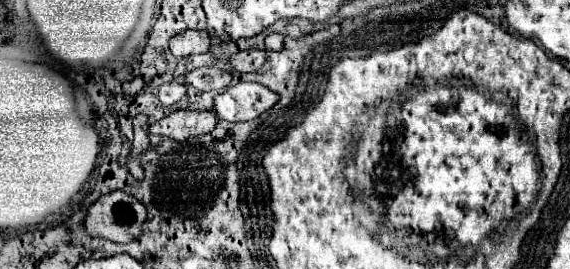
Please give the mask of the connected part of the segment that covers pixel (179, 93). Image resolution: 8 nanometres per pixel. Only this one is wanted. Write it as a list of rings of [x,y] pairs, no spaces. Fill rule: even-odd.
[[[162,83],[160,85],[160,101],[162,105],[172,105],[178,99],[182,99],[186,95],[186,85],[178,85],[178,83]]]

